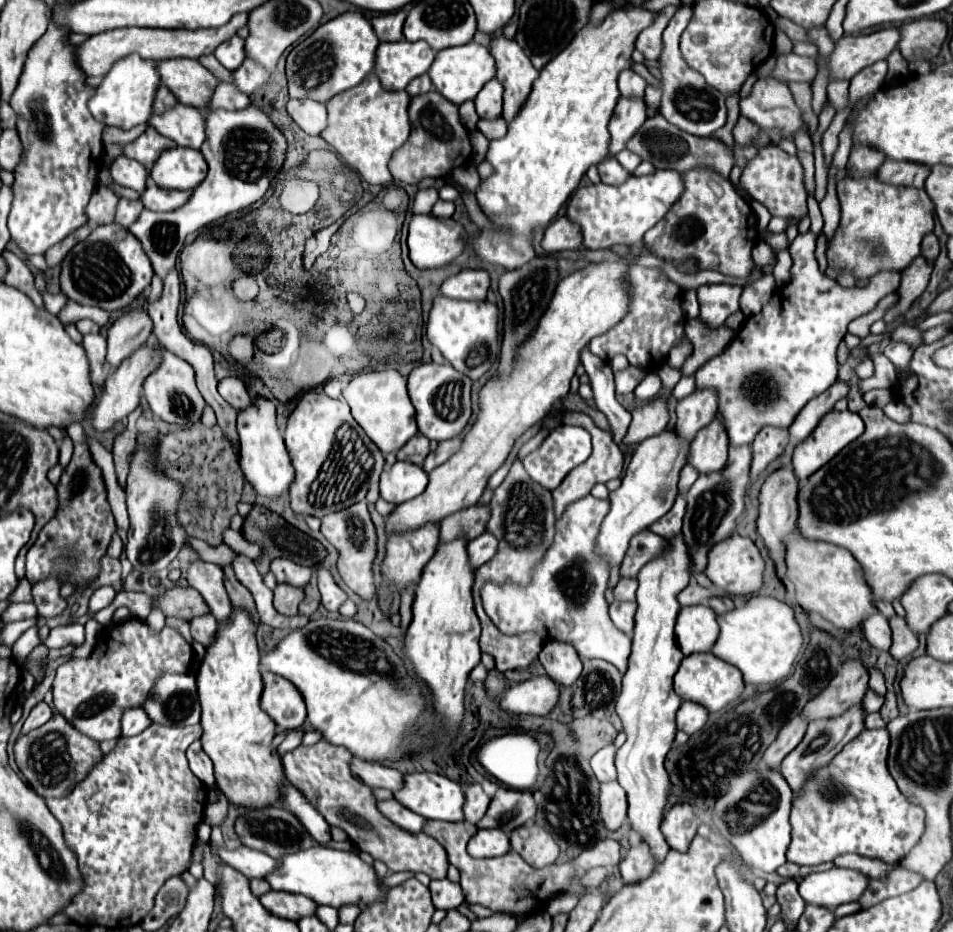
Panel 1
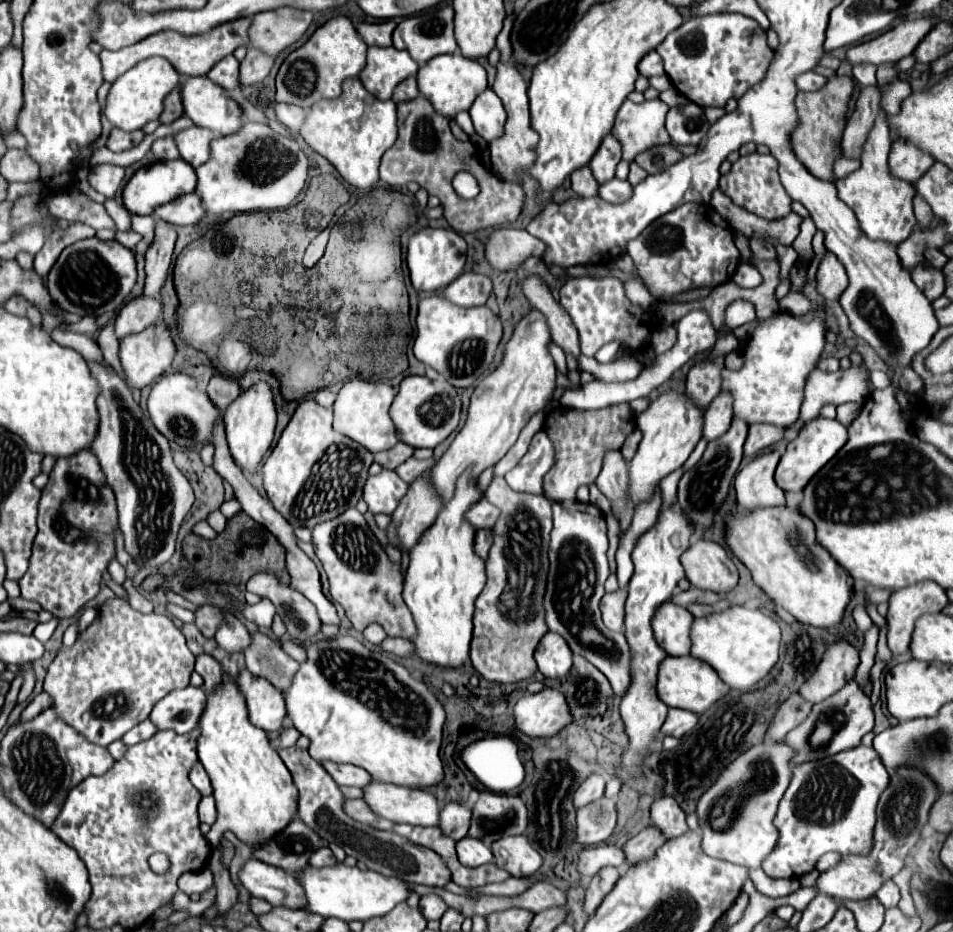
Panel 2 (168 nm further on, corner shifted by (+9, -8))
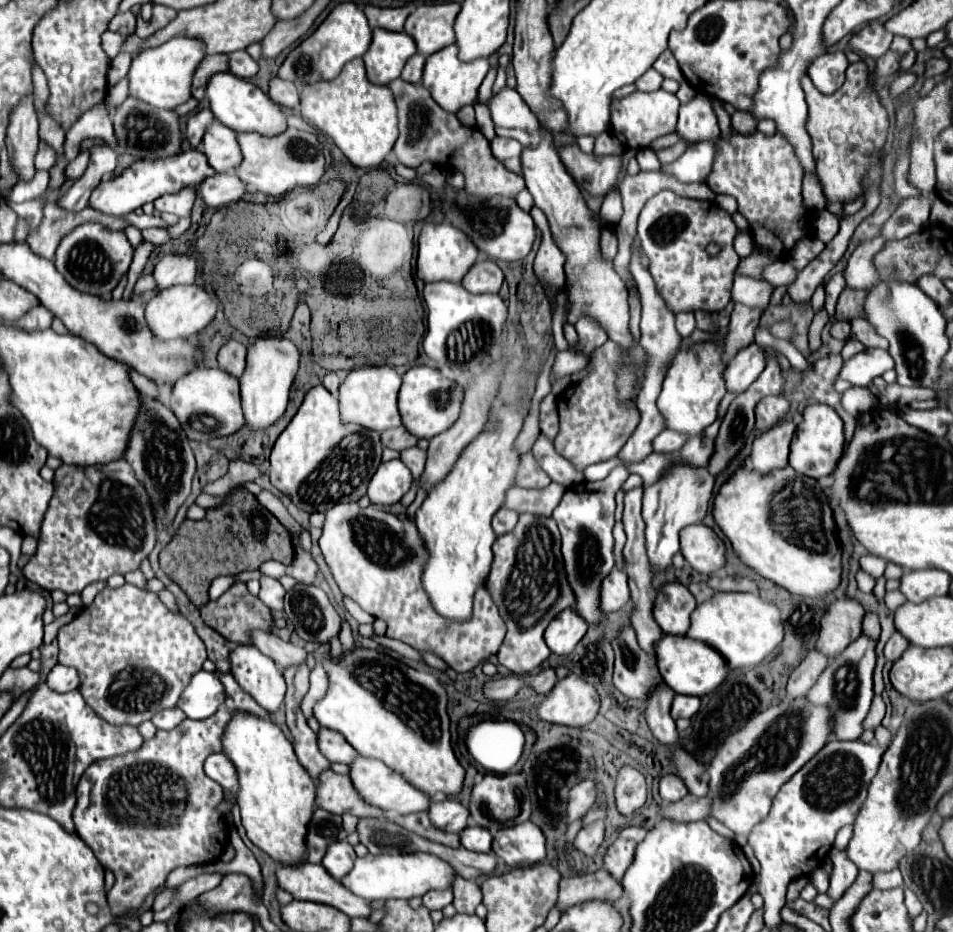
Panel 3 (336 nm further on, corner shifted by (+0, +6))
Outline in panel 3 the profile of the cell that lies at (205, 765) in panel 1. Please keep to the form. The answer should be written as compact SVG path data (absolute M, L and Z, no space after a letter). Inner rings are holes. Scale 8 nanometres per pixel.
M214 753L206 759L204 763L204 771L210 779L214 779L216 783L220 783L226 791L230 791L232 795L236 795L236 781L234 781L234 765L230 765L230 761L226 761L224 753Z

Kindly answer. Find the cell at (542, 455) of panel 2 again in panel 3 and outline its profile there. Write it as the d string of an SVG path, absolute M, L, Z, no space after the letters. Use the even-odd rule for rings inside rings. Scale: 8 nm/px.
M552 393L548 397L544 397L544 401L540 403L540 431L548 439L554 439L559 431L556 397Z

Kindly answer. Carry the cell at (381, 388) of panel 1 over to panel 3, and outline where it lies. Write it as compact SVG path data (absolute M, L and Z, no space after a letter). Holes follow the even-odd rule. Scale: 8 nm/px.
M360 367L348 373L344 383L340 385L340 415L346 423L356 423L366 429L374 429L378 433L386 429L400 427L400 413L396 405L396 395L400 389L402 377L392 367Z

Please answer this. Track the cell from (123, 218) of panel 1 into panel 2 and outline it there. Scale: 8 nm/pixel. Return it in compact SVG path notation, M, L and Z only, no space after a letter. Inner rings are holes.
M117 231L117 241L121 245L125 245L127 249L135 249L135 245L141 241L141 235L139 233L133 233L133 231Z

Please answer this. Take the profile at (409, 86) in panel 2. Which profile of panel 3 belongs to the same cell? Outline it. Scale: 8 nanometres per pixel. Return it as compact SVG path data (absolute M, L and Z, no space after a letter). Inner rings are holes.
M416 53L414 57L410 57L410 61L406 63L404 71L402 71L402 79L408 81L408 83L420 83L422 81L422 71L424 71L424 63L426 63L426 57Z

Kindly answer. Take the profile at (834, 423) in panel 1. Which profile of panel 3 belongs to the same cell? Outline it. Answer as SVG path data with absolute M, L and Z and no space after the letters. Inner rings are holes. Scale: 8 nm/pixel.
M808 405L804 409L804 419L796 429L794 441L790 445L790 467L798 473L804 473L806 477L820 479L824 475L830 475L834 471L834 465L844 453L844 421L840 415L828 407L828 405Z

